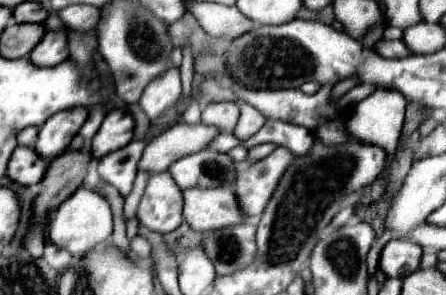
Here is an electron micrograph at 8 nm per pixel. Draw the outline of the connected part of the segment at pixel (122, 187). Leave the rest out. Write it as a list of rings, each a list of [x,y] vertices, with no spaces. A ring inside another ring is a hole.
[[[131,141],[125,147],[117,149],[113,155],[105,155],[99,161],[99,175],[107,183],[119,189],[123,197],[127,197],[133,189],[133,181],[137,175],[137,165],[143,155],[143,147],[147,147],[145,141]]]

